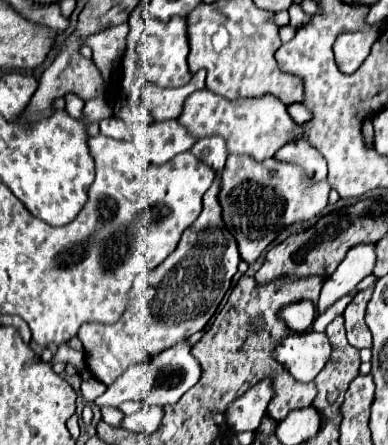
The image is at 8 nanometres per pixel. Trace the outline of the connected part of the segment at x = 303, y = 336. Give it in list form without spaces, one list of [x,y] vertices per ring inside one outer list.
[[[294,333],[288,339],[282,339],[282,343],[274,349],[274,357],[292,373],[294,379],[308,383],[314,381],[328,361],[330,343],[324,333]]]

